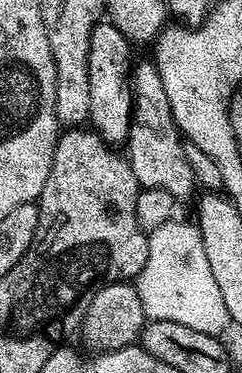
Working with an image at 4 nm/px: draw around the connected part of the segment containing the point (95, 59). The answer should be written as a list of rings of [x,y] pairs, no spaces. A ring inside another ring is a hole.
[[[109,20],[97,22],[92,28],[92,38],[88,40],[88,89],[90,95],[88,122],[93,131],[113,148],[121,147],[130,136],[132,112],[134,111],[134,91],[130,88],[132,73],[130,46],[132,46],[131,39],[126,38],[124,32],[120,32],[120,28],[116,28],[114,23]]]

